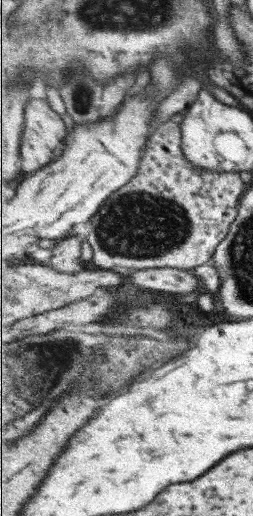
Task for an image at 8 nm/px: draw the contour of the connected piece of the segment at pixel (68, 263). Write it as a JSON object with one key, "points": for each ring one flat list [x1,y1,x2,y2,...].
{"points":[[79,234,69,235,56,242,49,265,59,272,75,274,85,271,85,262,81,259,82,238]]}

